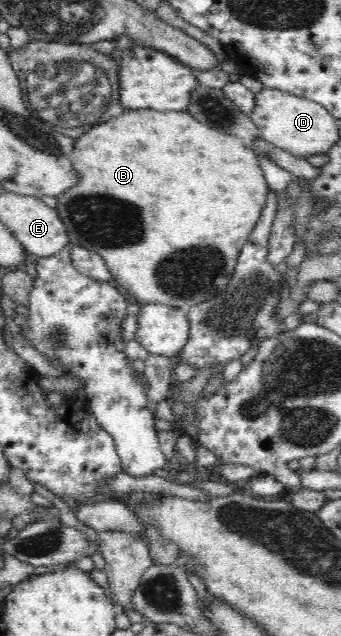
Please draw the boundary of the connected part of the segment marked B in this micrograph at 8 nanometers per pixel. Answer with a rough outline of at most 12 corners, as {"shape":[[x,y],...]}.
{"shape":[[187,111],[77,138],[71,243],[139,305],[229,285],[267,192]]}

